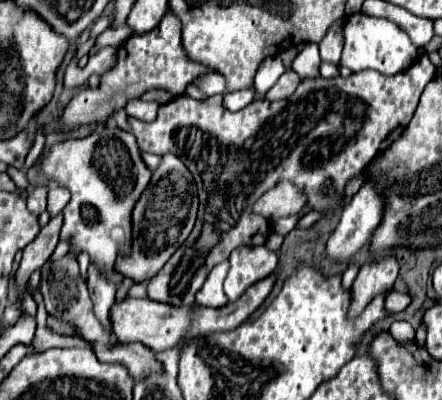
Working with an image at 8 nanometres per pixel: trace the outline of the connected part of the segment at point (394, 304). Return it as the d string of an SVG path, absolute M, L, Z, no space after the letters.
M390 291L390 293L386 295L386 305L384 305L384 309L386 309L386 311L400 311L400 309L404 309L408 303L410 303L408 293Z

